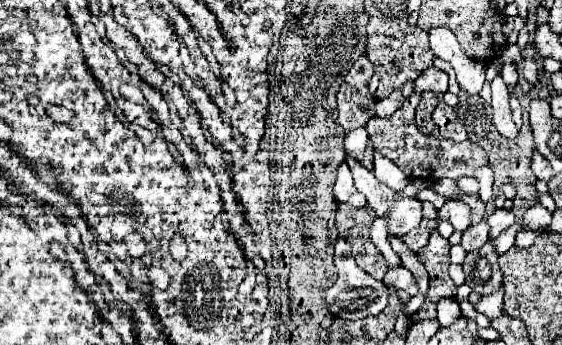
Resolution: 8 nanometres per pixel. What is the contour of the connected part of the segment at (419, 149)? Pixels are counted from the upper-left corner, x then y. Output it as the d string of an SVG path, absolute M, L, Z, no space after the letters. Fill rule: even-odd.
M413 92L403 105L387 118L372 118L368 126L370 142L374 148L378 148L380 154L384 154L388 160L392 160L408 178L422 178L426 182L432 182L436 178L460 178L460 176L472 176L476 168L488 164L488 154L474 142L452 142L450 139L439 140L431 134L420 132L415 125L414 100L420 100L421 94Z

